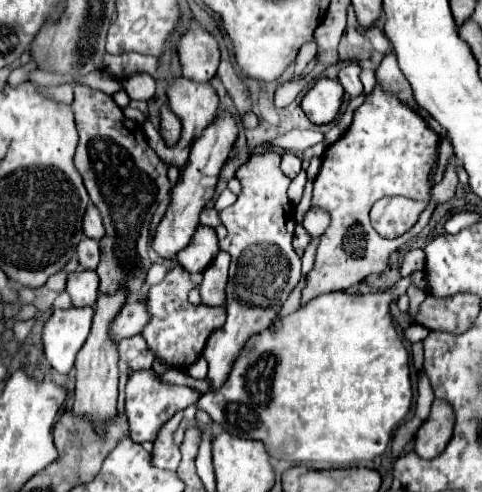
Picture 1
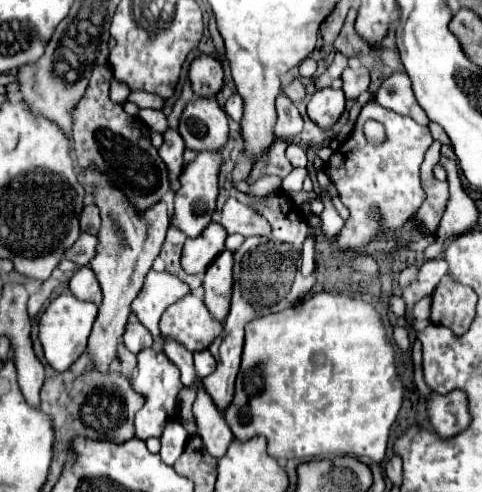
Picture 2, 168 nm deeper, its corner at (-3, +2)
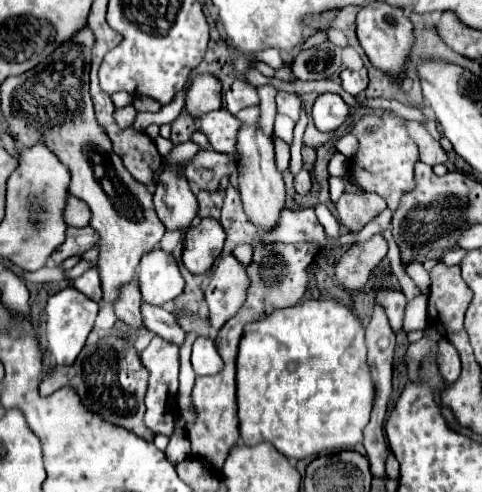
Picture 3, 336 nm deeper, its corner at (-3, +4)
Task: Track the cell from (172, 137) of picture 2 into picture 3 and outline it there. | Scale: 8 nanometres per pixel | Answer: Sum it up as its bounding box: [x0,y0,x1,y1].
[154,167,198,231]

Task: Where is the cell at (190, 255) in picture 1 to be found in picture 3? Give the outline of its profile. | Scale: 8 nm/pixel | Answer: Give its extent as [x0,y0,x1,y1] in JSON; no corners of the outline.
[182,219,224,273]

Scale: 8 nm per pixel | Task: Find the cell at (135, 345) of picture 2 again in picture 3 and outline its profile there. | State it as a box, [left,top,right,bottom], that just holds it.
[114,281,142,327]

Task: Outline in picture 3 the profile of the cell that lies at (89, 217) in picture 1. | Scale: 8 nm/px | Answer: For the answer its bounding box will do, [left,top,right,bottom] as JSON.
[64,195,90,227]

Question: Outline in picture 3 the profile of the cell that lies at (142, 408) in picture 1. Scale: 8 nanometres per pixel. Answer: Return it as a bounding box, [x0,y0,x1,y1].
[142,335,178,435]

